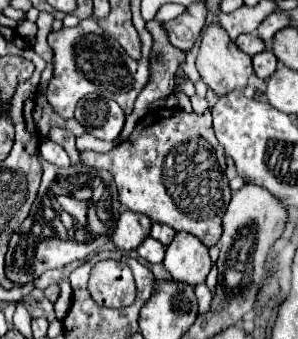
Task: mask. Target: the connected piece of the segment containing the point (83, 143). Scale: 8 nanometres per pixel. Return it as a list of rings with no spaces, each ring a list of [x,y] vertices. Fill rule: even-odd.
[[[88,133],[76,139],[76,149],[78,149],[78,153],[82,153],[82,151],[98,151],[98,153],[106,153],[106,151],[110,151],[114,145],[116,145],[114,141],[102,143],[100,139],[94,139],[94,137],[88,135]]]

